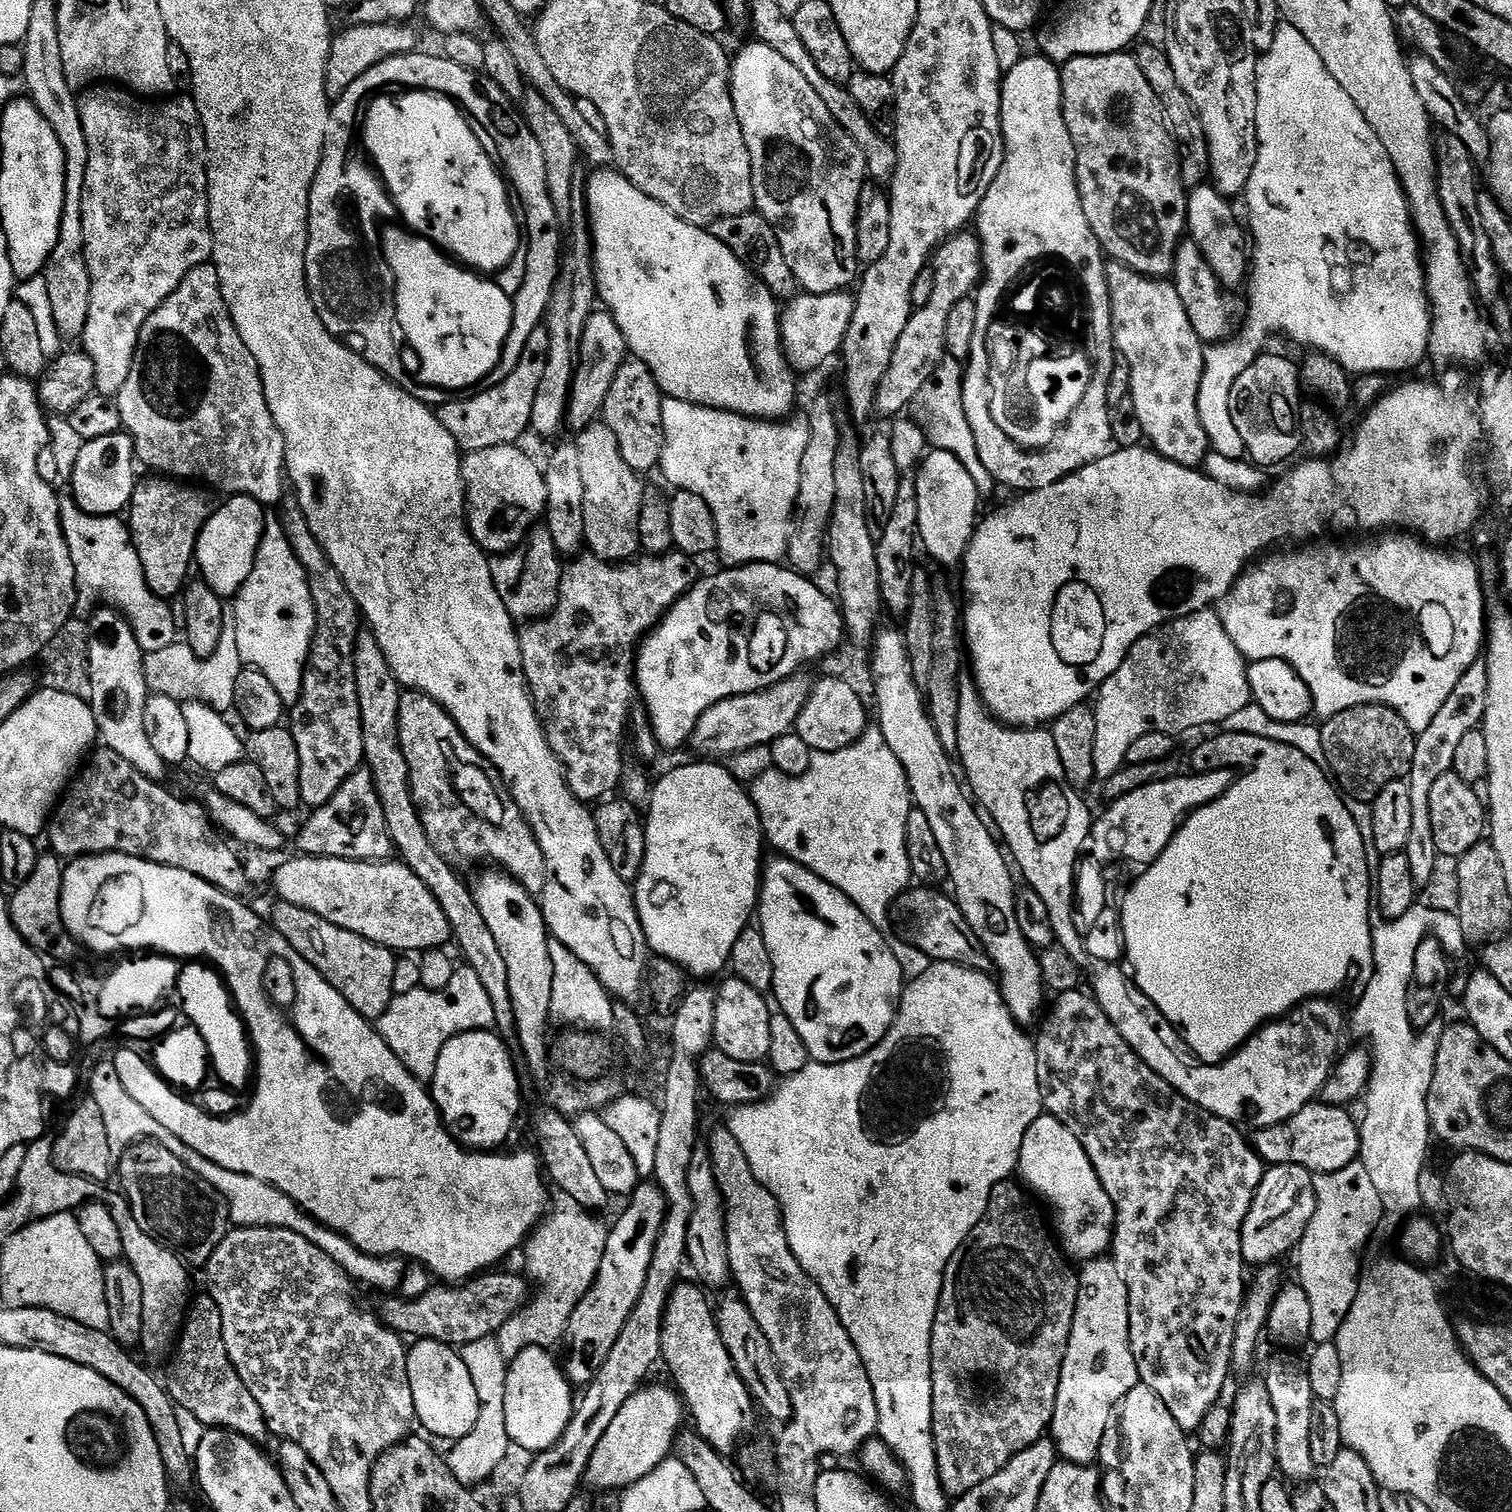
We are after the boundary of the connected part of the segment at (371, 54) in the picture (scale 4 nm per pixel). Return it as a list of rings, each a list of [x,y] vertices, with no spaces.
[[[411,23],[383,24],[382,26],[354,26],[337,31],[332,37],[330,58],[326,62],[326,94],[329,101],[339,100],[366,70],[378,66],[378,62],[386,62],[386,58],[407,56],[417,51],[416,32]]]

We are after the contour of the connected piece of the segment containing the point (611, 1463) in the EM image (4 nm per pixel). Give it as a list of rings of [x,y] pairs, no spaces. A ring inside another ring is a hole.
[[[649,1383],[641,1386],[630,1398],[626,1406],[618,1410],[614,1422],[602,1434],[602,1442],[594,1446],[594,1454],[584,1471],[583,1483],[599,1494],[613,1490],[623,1490],[634,1482],[646,1478],[664,1460],[673,1455],[676,1436],[682,1430],[680,1424],[686,1420],[686,1404],[680,1399],[679,1391],[663,1388],[660,1384]]]

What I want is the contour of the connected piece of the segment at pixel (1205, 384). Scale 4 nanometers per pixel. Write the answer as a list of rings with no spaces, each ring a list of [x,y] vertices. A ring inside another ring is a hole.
[[[1282,22],[1276,28],[1274,42],[1270,50],[1266,50],[1259,57],[1256,65],[1256,93],[1258,94],[1258,106],[1256,107],[1256,140],[1260,145],[1254,162],[1254,170],[1250,174],[1250,182],[1246,189],[1248,196],[1248,224],[1250,229],[1250,279],[1247,281],[1246,307],[1248,316],[1244,319],[1244,326],[1231,340],[1223,344],[1213,344],[1204,350],[1204,373],[1198,390],[1198,414],[1202,418],[1202,426],[1208,435],[1208,443],[1211,451],[1222,454],[1222,458],[1245,459],[1246,453],[1242,434],[1238,434],[1238,426],[1234,426],[1230,414],[1230,390],[1236,379],[1242,374],[1242,370],[1249,368],[1256,361],[1257,356],[1265,351],[1264,343],[1275,332],[1281,332],[1289,336],[1296,344],[1305,344],[1308,350],[1337,360],[1349,374],[1356,378],[1385,374],[1384,372],[1408,372],[1411,368],[1419,366],[1423,360],[1429,359],[1428,343],[1430,342],[1430,330],[1432,329],[1432,314],[1428,303],[1428,291],[1424,281],[1424,262],[1422,249],[1412,227],[1412,212],[1408,209],[1408,199],[1404,197],[1404,191],[1400,185],[1400,179],[1396,176],[1394,166],[1390,162],[1390,154],[1386,154],[1386,146],[1370,130],[1370,122],[1362,118],[1362,110],[1354,106],[1354,98],[1338,86],[1338,78],[1326,70],[1326,62],[1318,58],[1318,50],[1294,30],[1294,26]]]

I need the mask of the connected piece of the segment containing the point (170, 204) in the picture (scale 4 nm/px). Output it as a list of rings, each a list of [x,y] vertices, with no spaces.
[[[92,86],[79,97],[80,121],[86,134],[88,161],[86,162],[86,182],[82,190],[82,234],[84,235],[84,257],[90,274],[90,314],[86,314],[86,330],[82,337],[82,351],[94,362],[96,392],[102,396],[117,397],[130,378],[130,366],[134,366],[134,354],[142,326],[146,318],[178,290],[182,278],[190,274],[199,264],[211,261],[212,227],[208,217],[208,169],[204,132],[200,129],[200,115],[191,95],[173,95],[171,98],[141,98],[120,86]]]

